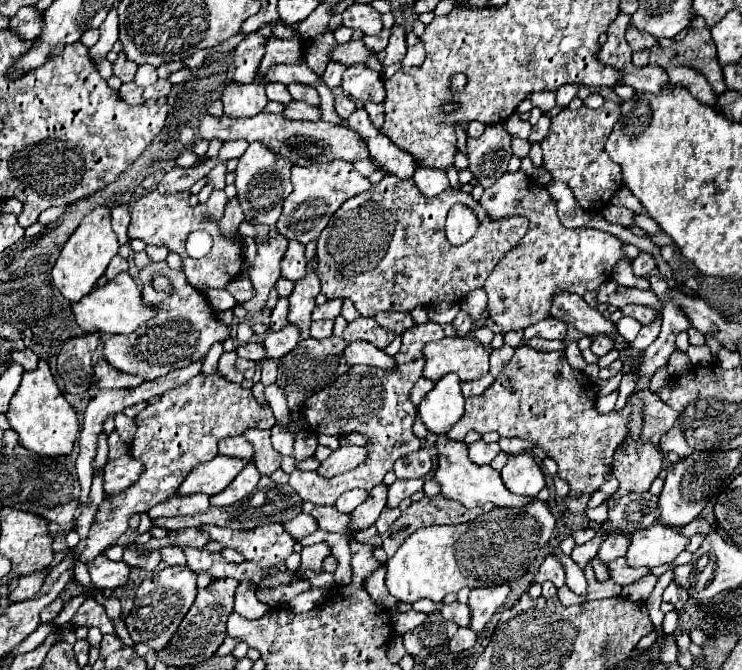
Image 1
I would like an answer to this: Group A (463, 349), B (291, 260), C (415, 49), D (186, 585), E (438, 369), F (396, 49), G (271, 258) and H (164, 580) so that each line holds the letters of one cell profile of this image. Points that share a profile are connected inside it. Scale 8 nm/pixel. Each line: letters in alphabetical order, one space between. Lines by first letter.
A E
B
C
D H
F
G

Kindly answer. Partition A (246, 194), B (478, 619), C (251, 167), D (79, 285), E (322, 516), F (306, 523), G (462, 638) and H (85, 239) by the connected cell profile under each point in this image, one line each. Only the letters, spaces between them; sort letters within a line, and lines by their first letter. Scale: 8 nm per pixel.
A C
B
D H
E
F
G

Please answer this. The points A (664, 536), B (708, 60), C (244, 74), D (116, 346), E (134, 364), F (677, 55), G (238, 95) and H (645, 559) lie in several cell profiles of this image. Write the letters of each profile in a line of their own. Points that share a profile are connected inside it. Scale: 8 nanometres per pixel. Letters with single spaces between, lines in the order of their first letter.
A H
B F
C
D E
G

